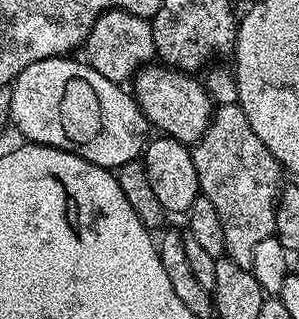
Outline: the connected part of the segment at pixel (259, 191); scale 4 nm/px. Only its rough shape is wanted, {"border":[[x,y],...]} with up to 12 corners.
{"border":[[239,102],[192,148],[224,256],[275,233],[279,162]]}

